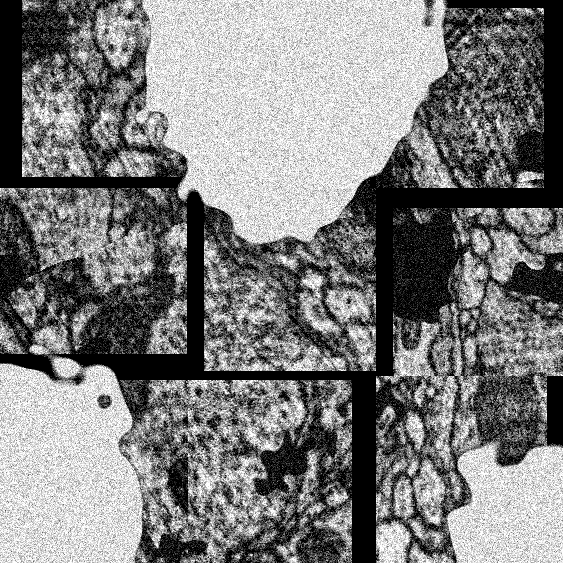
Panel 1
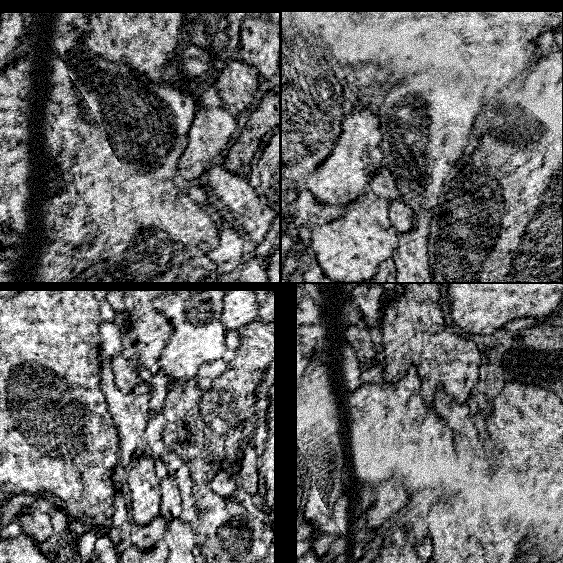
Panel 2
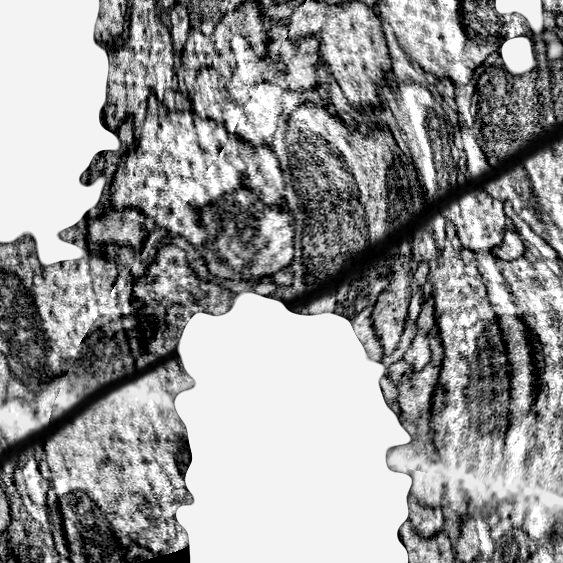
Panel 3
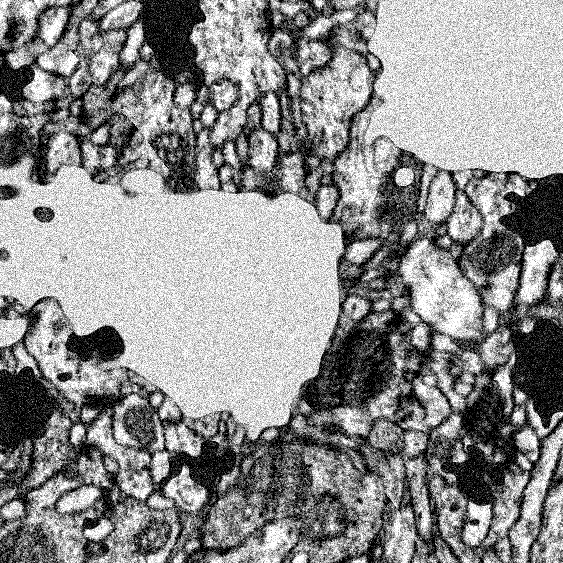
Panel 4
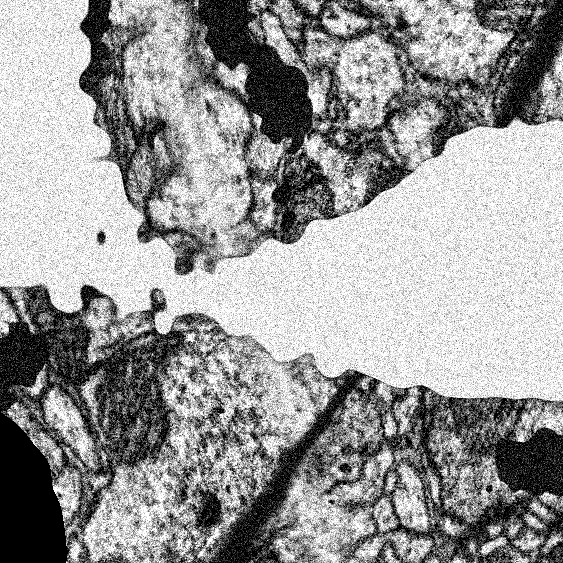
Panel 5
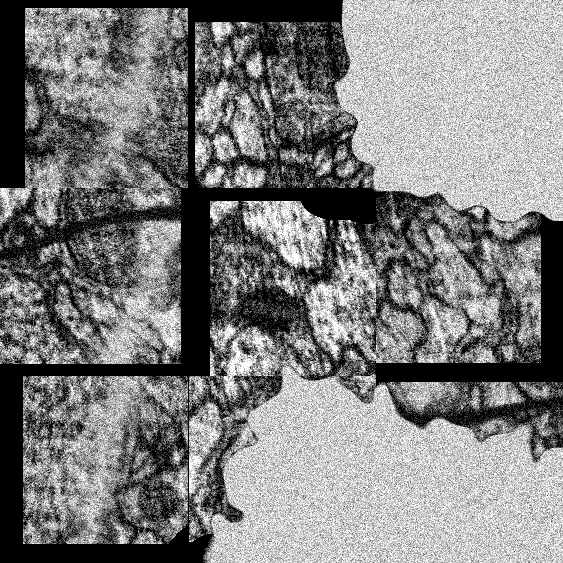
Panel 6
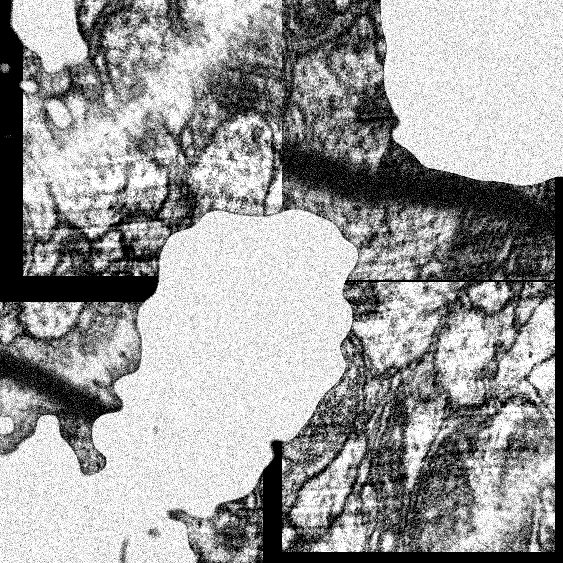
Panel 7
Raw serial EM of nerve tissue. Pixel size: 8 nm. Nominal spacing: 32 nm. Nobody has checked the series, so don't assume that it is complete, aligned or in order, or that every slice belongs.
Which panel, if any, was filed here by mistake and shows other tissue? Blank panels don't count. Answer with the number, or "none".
4

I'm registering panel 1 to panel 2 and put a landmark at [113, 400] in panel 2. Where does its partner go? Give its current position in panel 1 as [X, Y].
[448, 400]

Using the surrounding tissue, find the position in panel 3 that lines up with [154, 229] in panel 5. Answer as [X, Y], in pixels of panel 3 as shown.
[114, 214]

